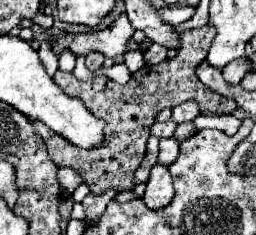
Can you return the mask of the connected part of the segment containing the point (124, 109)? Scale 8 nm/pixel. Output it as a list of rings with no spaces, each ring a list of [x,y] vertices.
[[[212,25],[184,31],[182,33],[182,47],[178,49],[178,55],[174,59],[168,59],[160,65],[146,65],[144,69],[140,69],[138,73],[132,75],[128,85],[118,85],[104,75],[96,75],[88,81],[80,81],[72,73],[56,71],[54,81],[64,89],[64,93],[70,97],[82,99],[86,103],[86,107],[96,117],[106,121],[106,137],[108,139],[104,141],[104,145],[86,151],[86,149],[78,149],[76,145],[68,145],[68,141],[64,141],[64,137],[60,137],[58,133],[52,133],[52,129],[40,125],[38,121],[32,121],[36,133],[44,139],[44,143],[48,147],[50,159],[58,167],[70,167],[76,173],[80,173],[82,181],[96,195],[106,193],[108,189],[116,189],[118,193],[132,191],[136,185],[134,173],[140,167],[144,153],[146,153],[146,141],[150,137],[150,127],[162,109],[176,107],[176,105],[190,101],[190,99],[196,99],[200,103],[202,113],[228,115],[236,109],[234,99],[222,97],[220,93],[208,89],[196,77],[196,65],[206,59],[214,37],[216,37],[216,29],[212,29]]]

